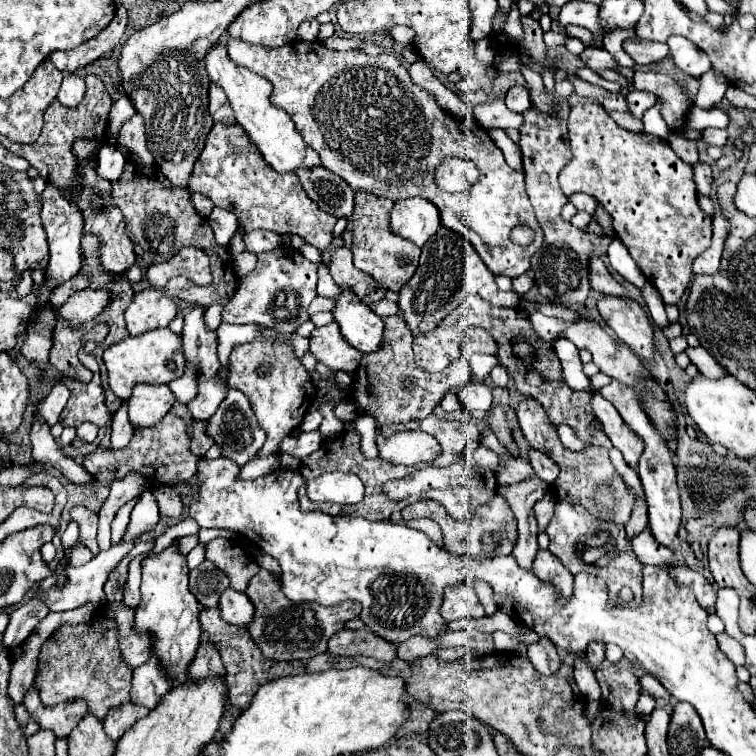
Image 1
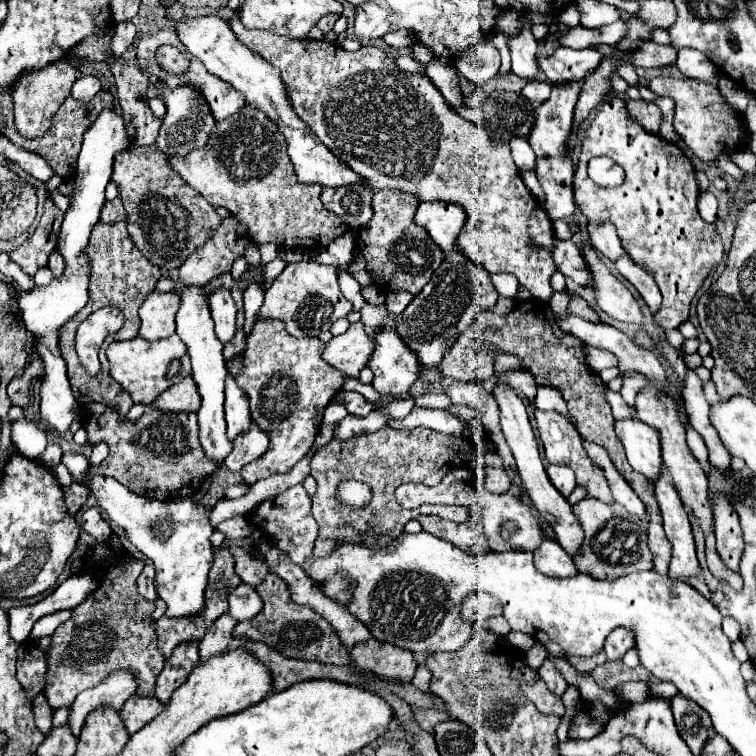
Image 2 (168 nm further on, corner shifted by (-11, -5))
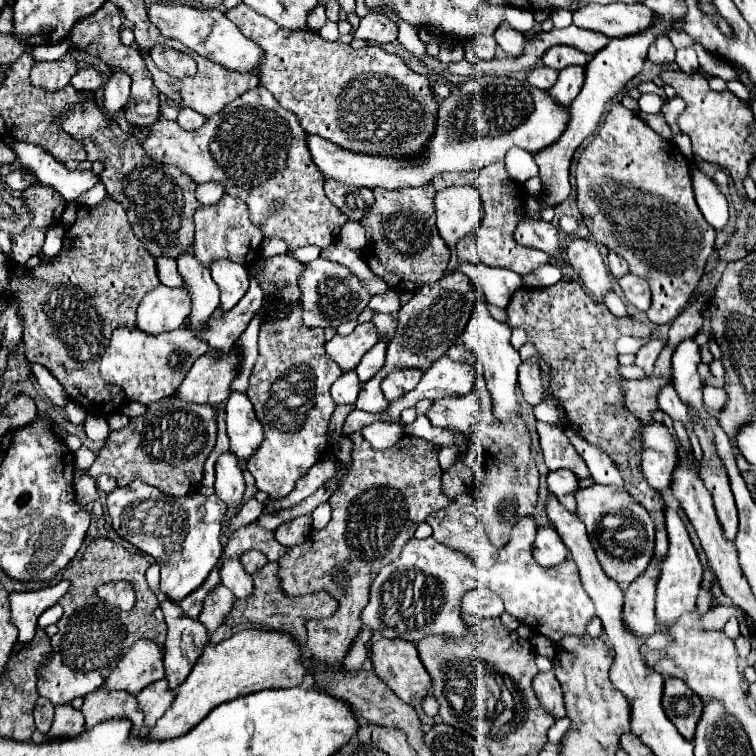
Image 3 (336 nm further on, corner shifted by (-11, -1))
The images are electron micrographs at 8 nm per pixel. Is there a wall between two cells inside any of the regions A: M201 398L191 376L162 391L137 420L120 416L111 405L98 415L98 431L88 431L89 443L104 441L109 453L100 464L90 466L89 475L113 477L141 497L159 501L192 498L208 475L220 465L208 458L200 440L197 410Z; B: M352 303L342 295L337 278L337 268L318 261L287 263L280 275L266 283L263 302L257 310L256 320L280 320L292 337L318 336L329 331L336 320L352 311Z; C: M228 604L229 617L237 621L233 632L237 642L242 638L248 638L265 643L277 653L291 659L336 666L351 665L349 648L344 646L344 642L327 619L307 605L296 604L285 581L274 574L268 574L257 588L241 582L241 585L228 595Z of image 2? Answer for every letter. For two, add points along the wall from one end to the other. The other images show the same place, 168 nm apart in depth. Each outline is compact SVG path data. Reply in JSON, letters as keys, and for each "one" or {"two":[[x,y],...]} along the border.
{"A":{"two":[[150,406],[164,411],[196,412]]},"B":"one","C":{"two":[[255,588],[262,602],[262,608],[247,621],[237,622]]}}

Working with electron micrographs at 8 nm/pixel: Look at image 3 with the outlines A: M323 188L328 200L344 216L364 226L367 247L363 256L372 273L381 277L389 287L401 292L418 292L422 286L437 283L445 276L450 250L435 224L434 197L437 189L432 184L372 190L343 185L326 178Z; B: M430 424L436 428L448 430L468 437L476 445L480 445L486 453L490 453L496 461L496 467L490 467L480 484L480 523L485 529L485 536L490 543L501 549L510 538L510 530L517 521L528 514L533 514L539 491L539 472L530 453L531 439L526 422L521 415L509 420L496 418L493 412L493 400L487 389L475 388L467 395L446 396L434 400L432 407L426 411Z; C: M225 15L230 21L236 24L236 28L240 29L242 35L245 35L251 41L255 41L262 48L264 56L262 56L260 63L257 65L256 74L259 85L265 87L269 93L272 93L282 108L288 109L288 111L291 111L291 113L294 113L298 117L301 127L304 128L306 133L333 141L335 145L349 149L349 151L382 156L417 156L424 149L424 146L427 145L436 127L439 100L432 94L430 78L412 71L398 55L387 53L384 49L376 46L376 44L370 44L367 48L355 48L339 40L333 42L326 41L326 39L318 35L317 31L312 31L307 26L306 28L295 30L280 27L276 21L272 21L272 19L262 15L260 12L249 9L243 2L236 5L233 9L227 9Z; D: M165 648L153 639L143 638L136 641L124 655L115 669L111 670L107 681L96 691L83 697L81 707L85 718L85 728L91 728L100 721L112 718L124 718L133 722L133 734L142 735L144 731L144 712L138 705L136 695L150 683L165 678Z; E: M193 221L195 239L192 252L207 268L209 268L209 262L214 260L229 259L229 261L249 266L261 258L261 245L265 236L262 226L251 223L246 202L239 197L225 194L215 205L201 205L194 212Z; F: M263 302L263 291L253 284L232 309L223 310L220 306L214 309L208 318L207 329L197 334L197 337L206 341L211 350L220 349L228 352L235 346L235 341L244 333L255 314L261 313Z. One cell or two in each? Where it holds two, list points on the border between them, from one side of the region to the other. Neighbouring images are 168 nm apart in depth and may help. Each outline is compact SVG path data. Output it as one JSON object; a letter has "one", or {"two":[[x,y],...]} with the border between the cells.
{"A":{"two":[[373,190],[373,202],[359,221]]},"B":"one","C":"one","D":{"two":[[103,686],[127,690],[136,694]]},"E":"one","F":"one"}

